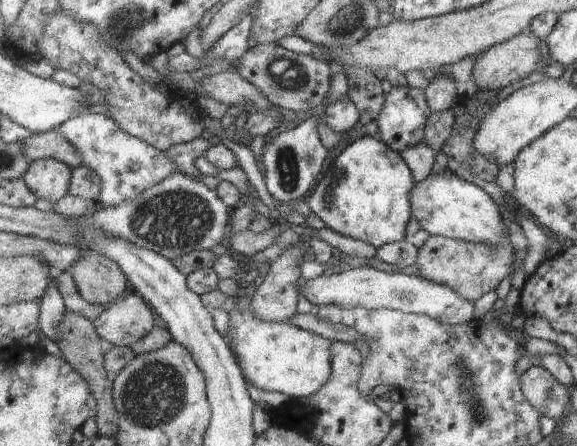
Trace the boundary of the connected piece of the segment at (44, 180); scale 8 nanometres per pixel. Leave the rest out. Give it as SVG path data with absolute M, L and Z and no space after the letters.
M53 158L38 159L31 163L23 179L38 198L57 203L70 195L73 169Z

